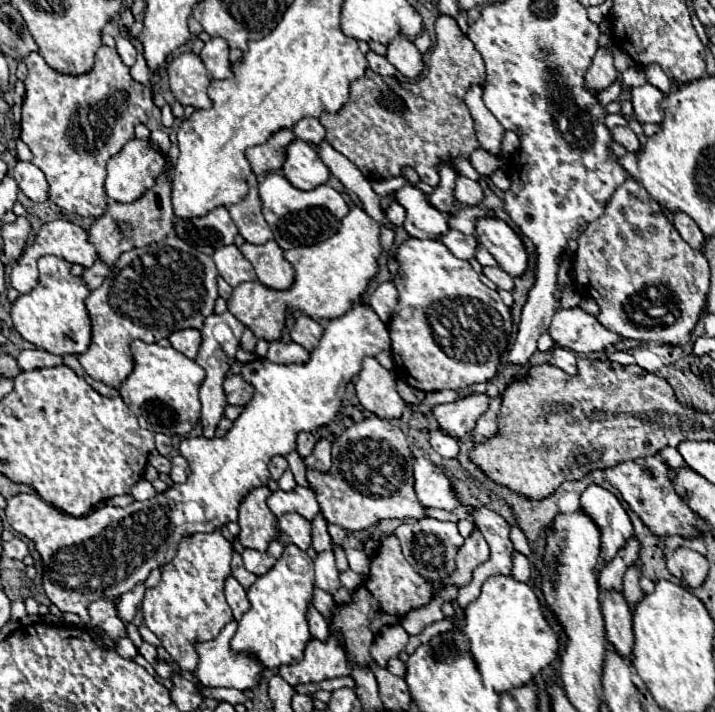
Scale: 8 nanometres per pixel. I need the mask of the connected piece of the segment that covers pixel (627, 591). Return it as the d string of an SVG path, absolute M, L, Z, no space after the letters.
M629 568L625 572L625 578L623 578L623 598L627 600L631 610L643 598L643 590L639 588L639 576L641 576L639 568Z

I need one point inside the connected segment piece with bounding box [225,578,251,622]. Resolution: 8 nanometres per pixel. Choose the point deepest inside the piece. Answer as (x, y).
(236, 595)

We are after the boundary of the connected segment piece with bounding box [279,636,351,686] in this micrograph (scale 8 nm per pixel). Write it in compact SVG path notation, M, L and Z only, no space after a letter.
M329 636L327 642L311 640L305 648L305 658L299 664L279 668L279 676L291 686L321 682L327 678L339 678L349 674L351 672L347 666L347 654L343 648L339 648L333 636Z

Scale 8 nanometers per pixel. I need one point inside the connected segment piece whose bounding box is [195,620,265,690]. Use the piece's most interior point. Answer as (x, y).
(218, 666)

